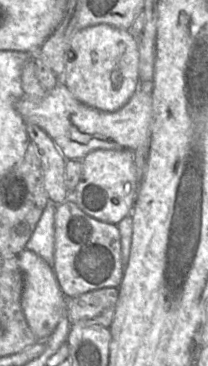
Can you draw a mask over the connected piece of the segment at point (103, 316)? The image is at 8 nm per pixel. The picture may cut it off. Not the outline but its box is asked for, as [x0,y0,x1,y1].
[66,287,119,328]

